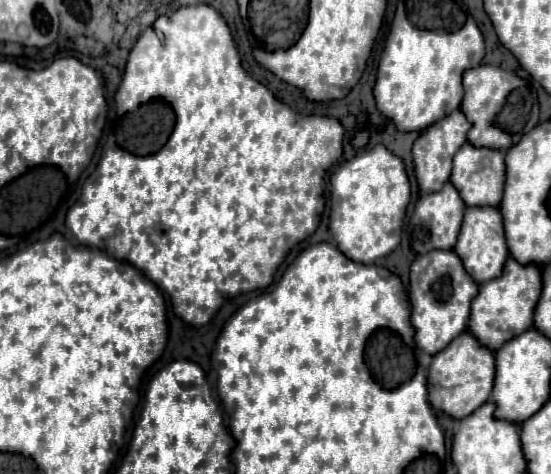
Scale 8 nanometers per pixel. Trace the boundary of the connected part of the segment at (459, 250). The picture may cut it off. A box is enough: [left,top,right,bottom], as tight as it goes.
[454,206,508,284]

